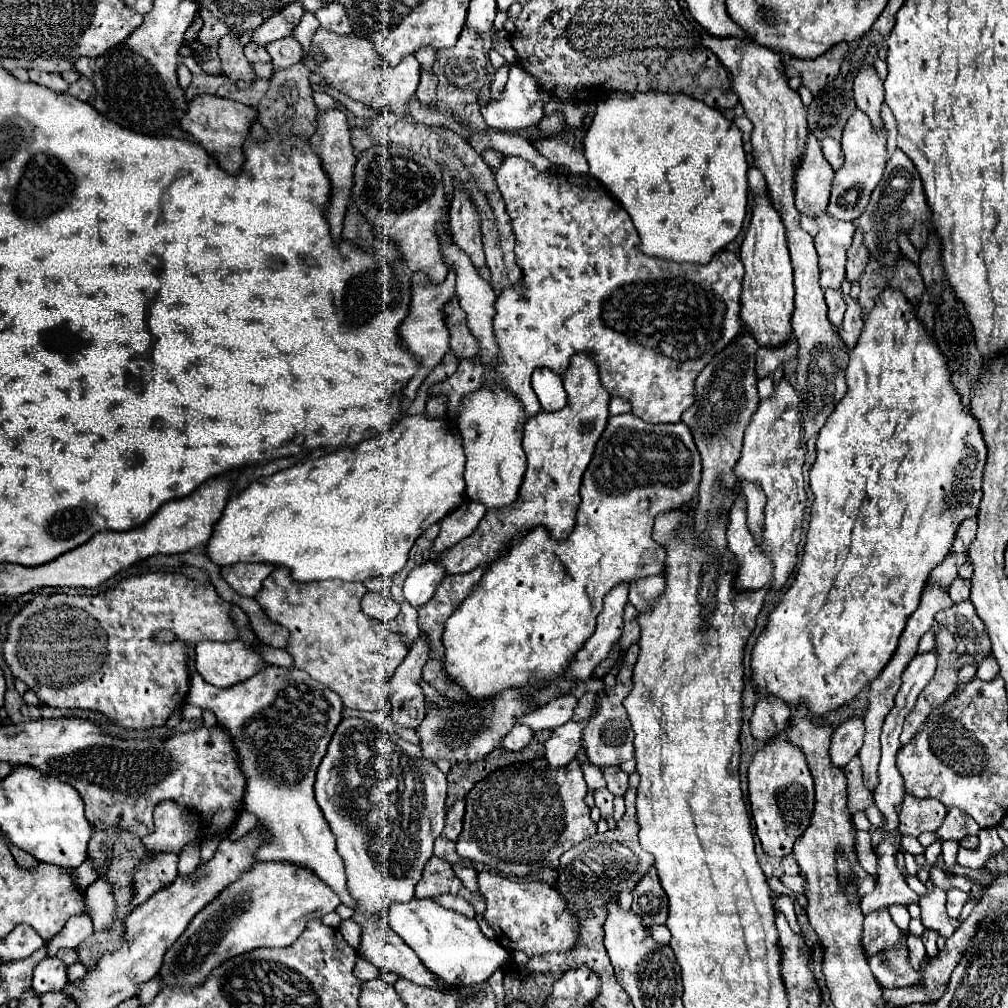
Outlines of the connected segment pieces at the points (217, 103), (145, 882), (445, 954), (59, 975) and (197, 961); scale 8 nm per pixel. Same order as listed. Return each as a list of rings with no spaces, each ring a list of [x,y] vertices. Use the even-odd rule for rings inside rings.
[[[200,95],[188,105],[188,111],[180,127],[188,135],[192,135],[220,163],[222,169],[226,169],[232,175],[238,175],[244,165],[244,141],[256,119],[258,119],[258,111],[254,107],[216,95]]]
[[[158,853],[150,857],[148,863],[140,865],[132,877],[132,907],[138,907],[146,899],[150,899],[154,891],[168,887],[178,875],[176,863],[178,863],[178,855]]]
[[[414,897],[408,903],[394,903],[390,907],[390,923],[394,933],[398,933],[398,937],[418,955],[422,965],[454,987],[484,983],[510,955],[498,941],[484,937],[476,919],[444,909],[432,899]]]
[[[46,957],[34,967],[34,979],[32,987],[36,993],[48,993],[48,991],[62,991],[68,983],[66,963],[58,957]]]
[[[274,861],[256,863],[256,867],[252,867],[250,871],[246,871],[246,875],[240,875],[234,883],[230,883],[230,887],[220,891],[220,895],[190,921],[186,931],[166,953],[166,961],[160,969],[160,975],[166,985],[198,985],[210,975],[214,967],[236,955],[248,953],[258,947],[290,947],[302,935],[304,925],[308,921],[324,917],[338,905],[338,895],[326,883],[322,883],[318,875],[306,871],[306,867],[294,867],[294,863]]]

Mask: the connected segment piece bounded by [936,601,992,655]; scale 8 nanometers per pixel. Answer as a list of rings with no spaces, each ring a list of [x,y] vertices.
[[[962,601],[952,605],[950,609],[938,611],[936,621],[954,621],[956,623],[956,635],[966,645],[968,655],[990,651],[990,639],[986,633],[986,627],[982,619],[976,615],[976,609],[972,601]]]

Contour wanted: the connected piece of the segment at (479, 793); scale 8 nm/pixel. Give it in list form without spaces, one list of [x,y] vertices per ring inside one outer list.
[[[546,759],[502,767],[476,783],[466,795],[464,831],[456,841],[456,851],[462,859],[484,863],[502,875],[526,877],[540,867],[556,869],[564,851],[596,833],[590,807],[584,803],[586,791],[578,759],[560,769],[552,769]]]

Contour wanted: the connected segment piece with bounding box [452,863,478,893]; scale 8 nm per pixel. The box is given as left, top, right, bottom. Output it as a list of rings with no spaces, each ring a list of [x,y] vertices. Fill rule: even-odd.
[[[454,863],[452,869],[454,869],[454,873],[460,877],[460,881],[462,881],[472,893],[478,891],[478,883],[476,883],[478,879],[476,879],[476,869],[474,869],[474,867],[468,867],[468,865],[462,865],[462,863]]]

